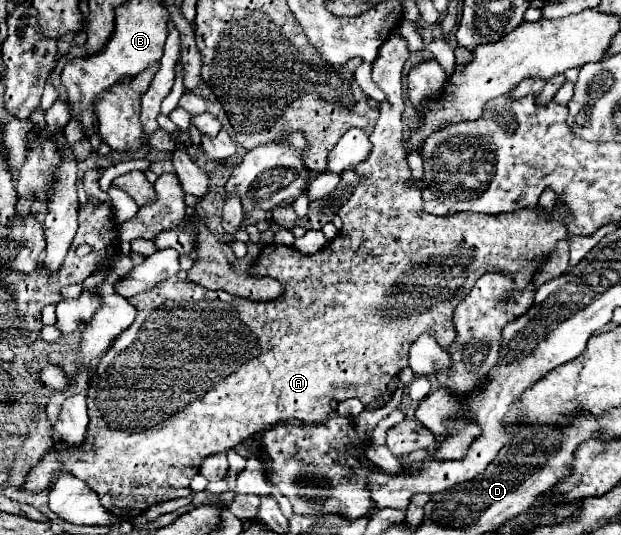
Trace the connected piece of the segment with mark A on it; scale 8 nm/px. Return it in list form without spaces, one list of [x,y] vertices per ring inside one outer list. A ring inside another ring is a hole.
[[[390,37],[384,47],[380,49],[380,59],[376,59],[376,63],[372,65],[372,79],[374,83],[386,93],[384,103],[380,105],[380,117],[378,123],[369,136],[372,141],[372,151],[368,155],[366,161],[358,163],[356,173],[362,177],[360,187],[356,187],[356,191],[352,193],[352,197],[348,199],[348,203],[344,207],[338,209],[340,219],[344,221],[342,225],[342,233],[338,233],[330,243],[326,243],[318,253],[314,255],[302,255],[300,251],[286,247],[286,245],[278,245],[278,243],[270,243],[254,261],[252,265],[252,277],[272,277],[272,279],[280,279],[280,283],[284,285],[284,293],[278,299],[272,301],[250,301],[250,299],[240,299],[234,297],[226,291],[208,291],[200,285],[190,283],[188,279],[180,279],[180,277],[170,277],[160,281],[156,287],[152,287],[150,291],[144,293],[136,293],[132,297],[128,297],[128,303],[132,303],[138,313],[134,323],[122,331],[116,341],[112,343],[112,347],[106,351],[106,355],[100,359],[96,371],[90,377],[90,387],[88,387],[88,431],[84,437],[84,443],[80,447],[68,447],[68,443],[58,441],[42,459],[38,465],[34,465],[28,475],[26,481],[20,485],[22,491],[28,493],[38,493],[42,489],[48,489],[54,485],[54,479],[60,471],[70,473],[78,479],[82,479],[100,499],[102,507],[120,517],[120,519],[134,519],[138,517],[138,513],[144,513],[148,507],[156,505],[156,503],[164,503],[176,497],[184,497],[190,493],[188,483],[190,479],[198,473],[200,461],[206,455],[214,455],[214,453],[226,453],[228,449],[240,445],[242,441],[246,441],[248,437],[266,431],[268,427],[274,427],[276,423],[282,423],[286,419],[298,419],[302,423],[314,423],[314,421],[322,421],[330,415],[332,407],[330,401],[346,401],[350,397],[360,399],[364,405],[372,403],[374,399],[378,399],[382,393],[387,390],[387,385],[392,381],[392,377],[396,377],[408,361],[408,349],[412,345],[412,341],[416,341],[418,335],[422,333],[430,333],[436,337],[440,347],[448,347],[448,343],[452,343],[452,339],[456,337],[456,331],[452,327],[452,313],[456,309],[458,297],[454,297],[450,291],[452,283],[446,283],[444,279],[458,279],[458,277],[470,277],[474,281],[474,277],[480,277],[484,273],[502,273],[502,275],[512,275],[516,279],[516,285],[526,287],[528,283],[532,283],[532,277],[536,273],[536,267],[540,267],[540,263],[548,257],[548,253],[552,253],[552,249],[556,247],[558,241],[562,239],[570,239],[562,219],[568,217],[568,213],[564,211],[564,207],[560,207],[560,203],[556,205],[556,211],[544,213],[538,207],[536,209],[528,209],[528,211],[516,211],[512,215],[470,215],[470,213],[448,213],[444,217],[434,217],[428,213],[422,213],[422,197],[420,197],[420,189],[414,185],[414,177],[412,171],[408,167],[406,161],[406,151],[402,145],[402,113],[404,113],[404,89],[402,89],[402,69],[404,69],[404,61],[410,57],[410,51],[406,47],[406,39],[402,37]],[[496,263],[502,263],[502,271],[494,269]]]

